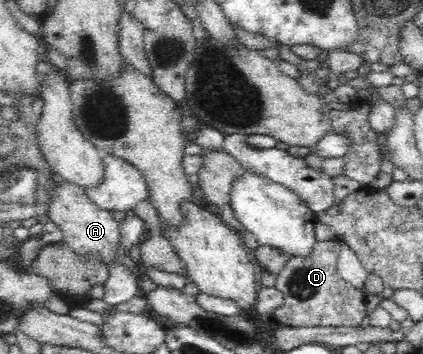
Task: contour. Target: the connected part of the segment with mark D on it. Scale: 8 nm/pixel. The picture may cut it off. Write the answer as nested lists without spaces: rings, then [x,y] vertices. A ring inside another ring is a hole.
[[[336,238],[317,242],[308,257],[292,257],[286,262],[275,285],[284,296],[284,304],[272,314],[278,323],[291,327],[359,327],[362,324],[367,296],[338,275],[340,248]]]

